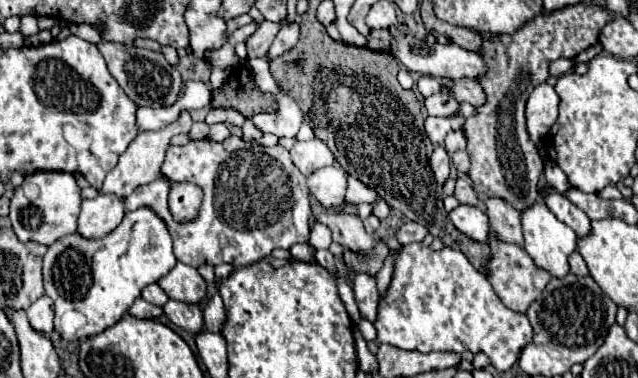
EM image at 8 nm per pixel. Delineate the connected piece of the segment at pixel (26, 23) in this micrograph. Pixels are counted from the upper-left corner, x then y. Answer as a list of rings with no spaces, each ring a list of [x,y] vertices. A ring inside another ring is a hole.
[[[23,16],[23,18],[21,18],[19,30],[21,30],[23,36],[37,34],[37,32],[39,32],[39,28],[37,28],[37,18],[35,18],[35,16]]]

